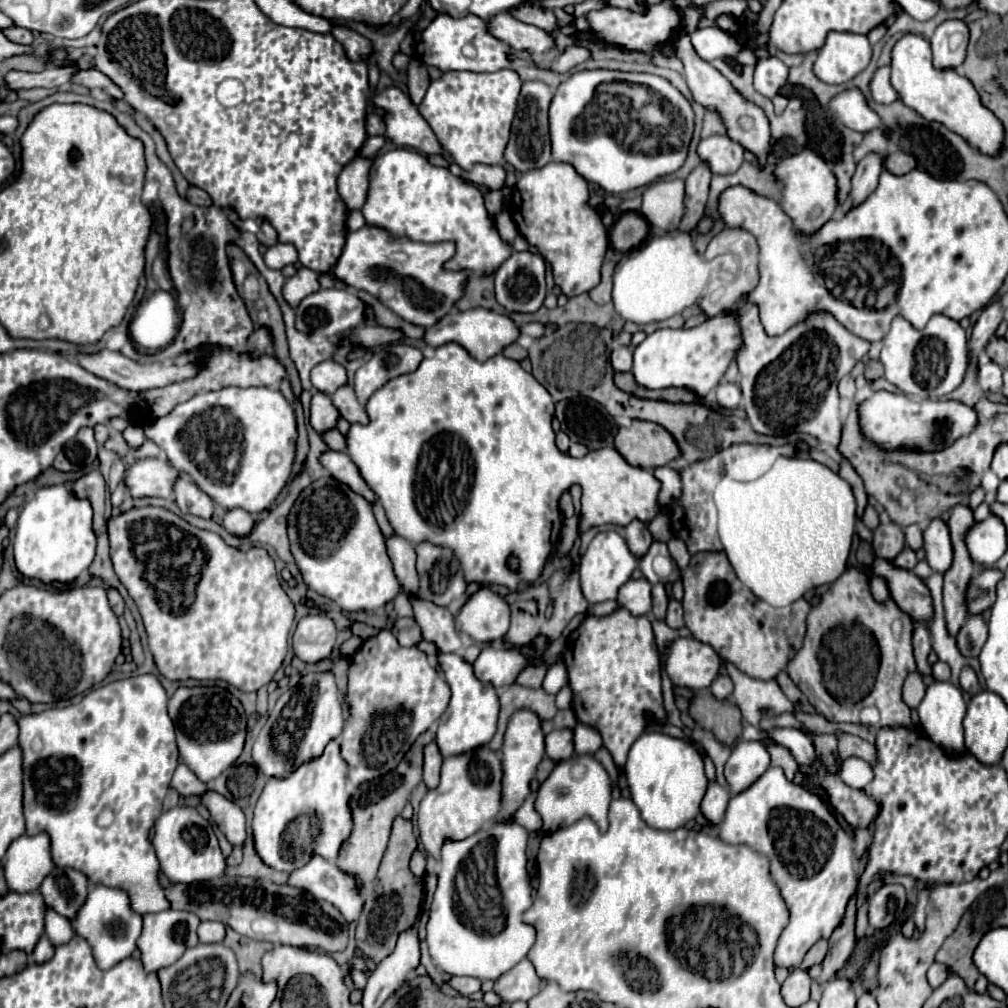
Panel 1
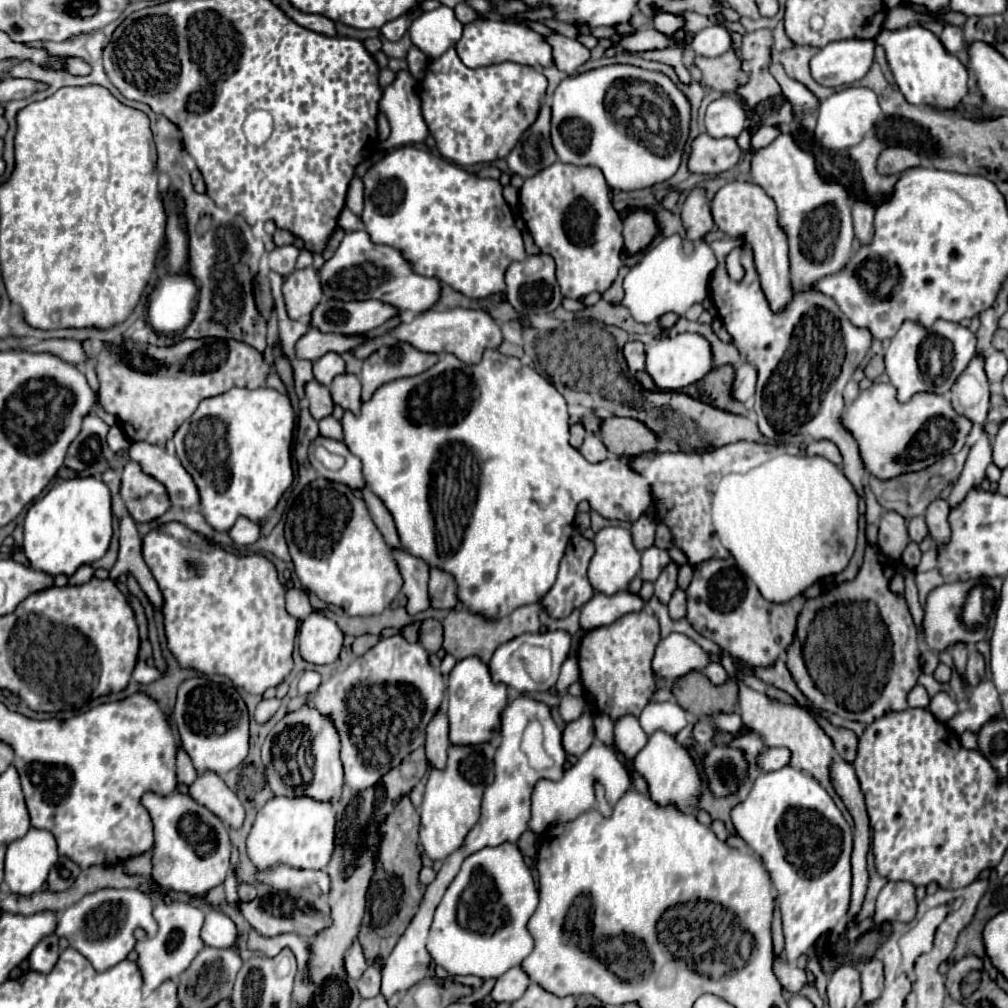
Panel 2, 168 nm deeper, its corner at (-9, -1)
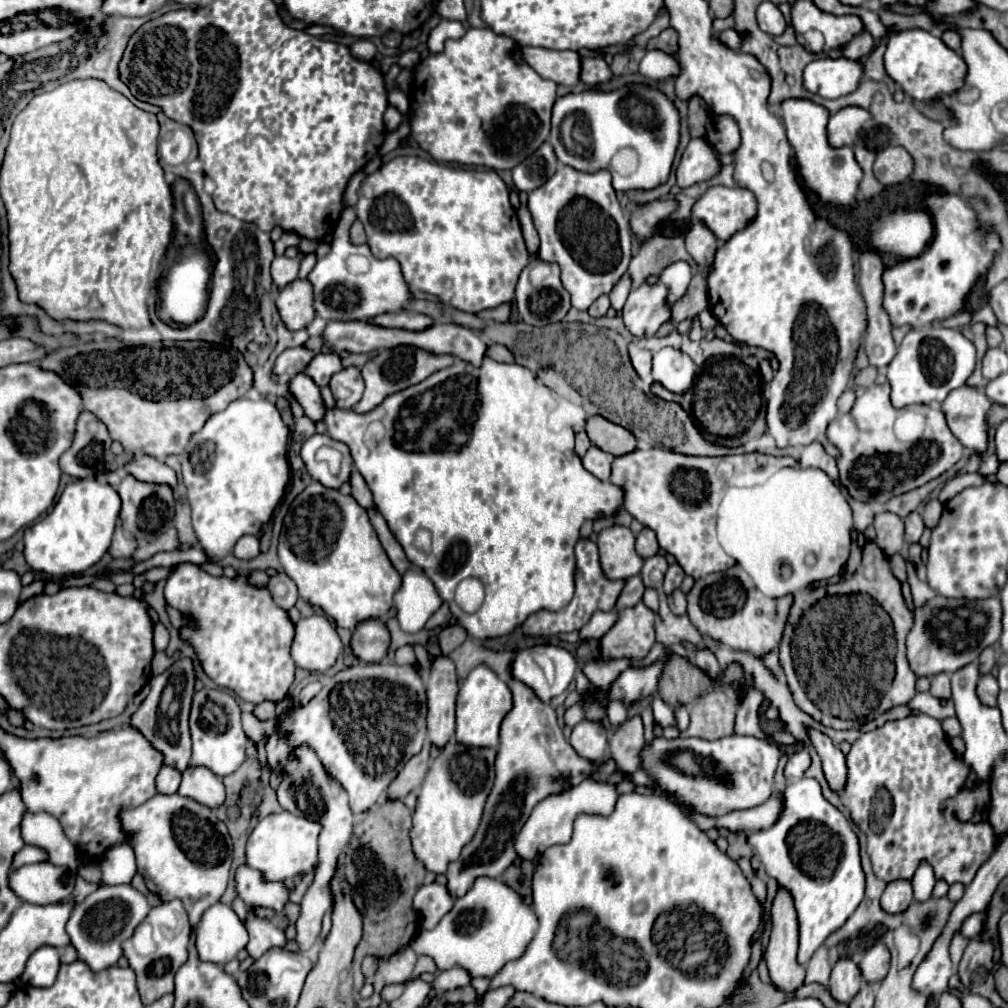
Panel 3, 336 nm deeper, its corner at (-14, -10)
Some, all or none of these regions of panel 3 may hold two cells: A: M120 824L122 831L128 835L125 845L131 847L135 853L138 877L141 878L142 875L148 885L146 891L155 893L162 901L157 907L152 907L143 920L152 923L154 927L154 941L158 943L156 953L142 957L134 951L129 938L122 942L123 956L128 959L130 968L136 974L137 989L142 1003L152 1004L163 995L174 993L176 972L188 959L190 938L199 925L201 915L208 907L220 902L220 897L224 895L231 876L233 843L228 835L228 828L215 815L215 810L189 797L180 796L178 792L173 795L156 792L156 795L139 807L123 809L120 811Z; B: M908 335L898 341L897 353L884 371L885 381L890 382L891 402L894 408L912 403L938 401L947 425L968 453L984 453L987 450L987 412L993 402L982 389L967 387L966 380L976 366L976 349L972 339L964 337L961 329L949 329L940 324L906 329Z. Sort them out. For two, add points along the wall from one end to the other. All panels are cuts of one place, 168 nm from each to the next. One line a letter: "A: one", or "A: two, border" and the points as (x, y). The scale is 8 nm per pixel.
A: two, border (162, 902), (177, 898), (187, 914), (188, 922), (193, 931)
B: two, border (964, 383), (962, 386), (954, 388), (943, 399), (942, 403)

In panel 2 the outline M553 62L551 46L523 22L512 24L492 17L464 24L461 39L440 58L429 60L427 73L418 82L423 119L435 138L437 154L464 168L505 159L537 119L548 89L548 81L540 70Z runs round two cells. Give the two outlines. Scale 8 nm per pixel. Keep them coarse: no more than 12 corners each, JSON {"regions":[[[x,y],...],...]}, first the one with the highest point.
{"regions":[[[523,22],[464,24],[454,48],[471,69],[514,62],[540,71],[551,46]],[[451,47],[418,86],[437,154],[510,154],[548,81],[514,62],[467,68]]]}

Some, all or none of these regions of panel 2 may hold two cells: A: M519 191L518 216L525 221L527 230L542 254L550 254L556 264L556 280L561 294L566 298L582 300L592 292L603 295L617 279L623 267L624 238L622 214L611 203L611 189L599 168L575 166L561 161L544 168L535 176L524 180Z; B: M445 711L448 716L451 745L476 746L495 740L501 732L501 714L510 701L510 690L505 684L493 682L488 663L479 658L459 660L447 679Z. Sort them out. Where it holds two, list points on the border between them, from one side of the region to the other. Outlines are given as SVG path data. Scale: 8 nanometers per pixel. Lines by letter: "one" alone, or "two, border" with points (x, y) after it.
A: one
B: one

